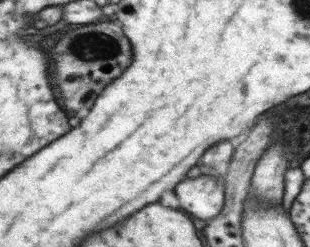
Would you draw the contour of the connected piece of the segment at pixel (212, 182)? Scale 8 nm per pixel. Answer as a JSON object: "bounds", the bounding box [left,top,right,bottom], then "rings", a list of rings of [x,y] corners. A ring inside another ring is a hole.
{"bounds":[175,175,225,220],"rings":[[[224,175],[220,179],[199,176],[193,180],[181,182],[181,190],[175,190],[179,208],[193,214],[199,220],[211,220],[223,212],[225,200]]]}

